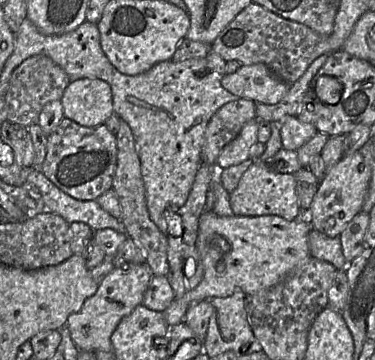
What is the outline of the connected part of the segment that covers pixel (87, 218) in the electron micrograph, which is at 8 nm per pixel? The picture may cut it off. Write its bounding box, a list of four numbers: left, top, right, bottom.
[26,168,126,233]

